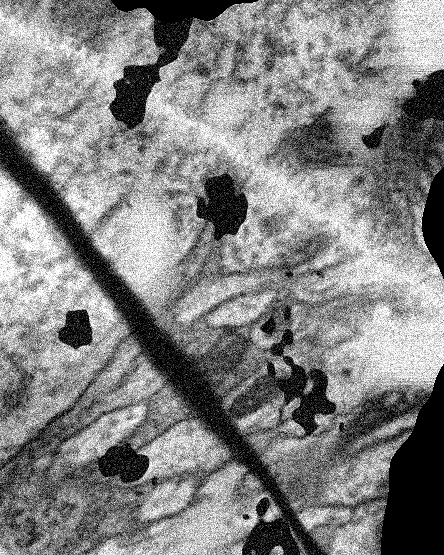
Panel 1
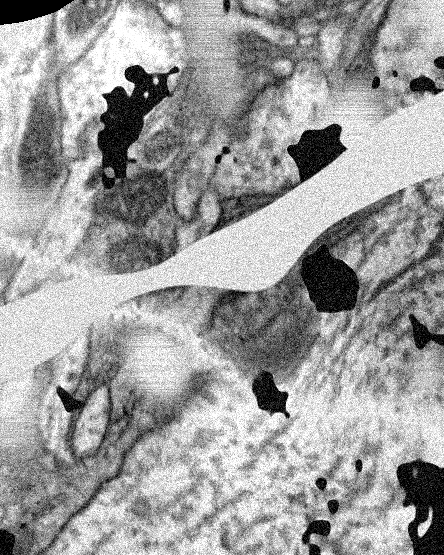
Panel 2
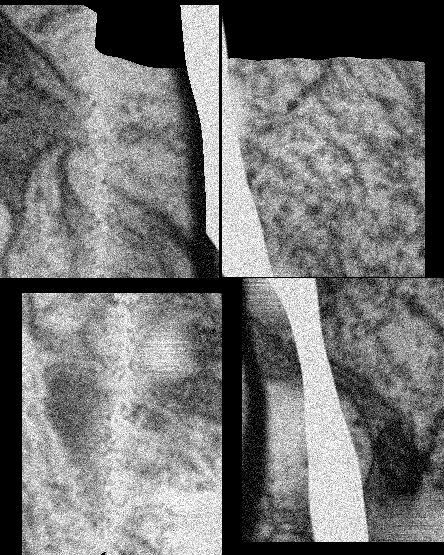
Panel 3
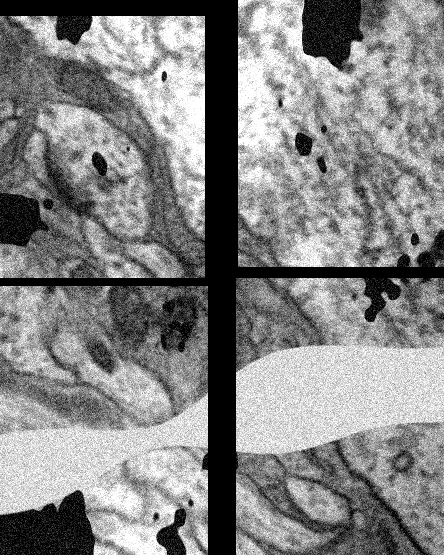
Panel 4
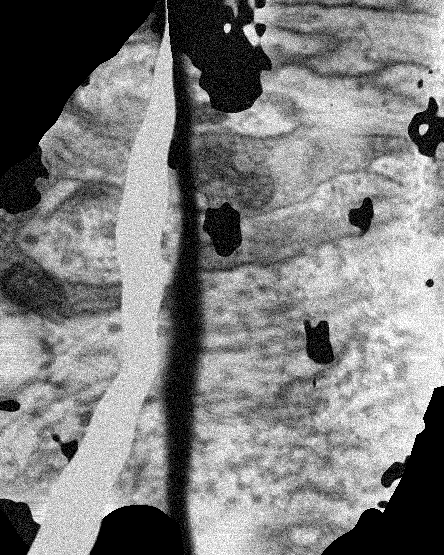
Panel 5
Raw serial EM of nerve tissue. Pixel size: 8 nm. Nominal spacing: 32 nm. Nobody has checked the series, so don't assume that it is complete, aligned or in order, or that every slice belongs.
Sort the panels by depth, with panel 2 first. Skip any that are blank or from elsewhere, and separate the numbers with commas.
2, 3, 4, 5, 1

